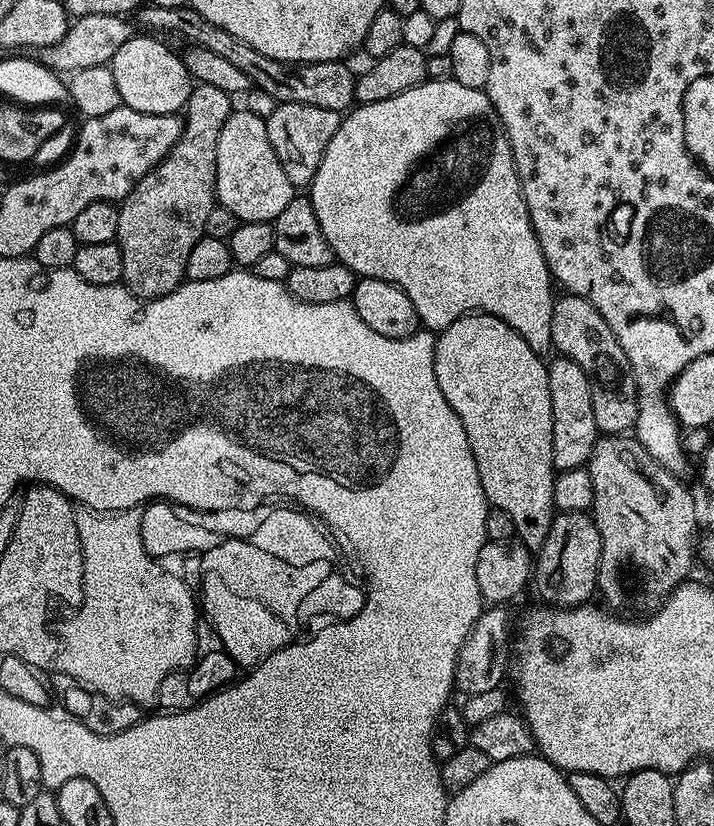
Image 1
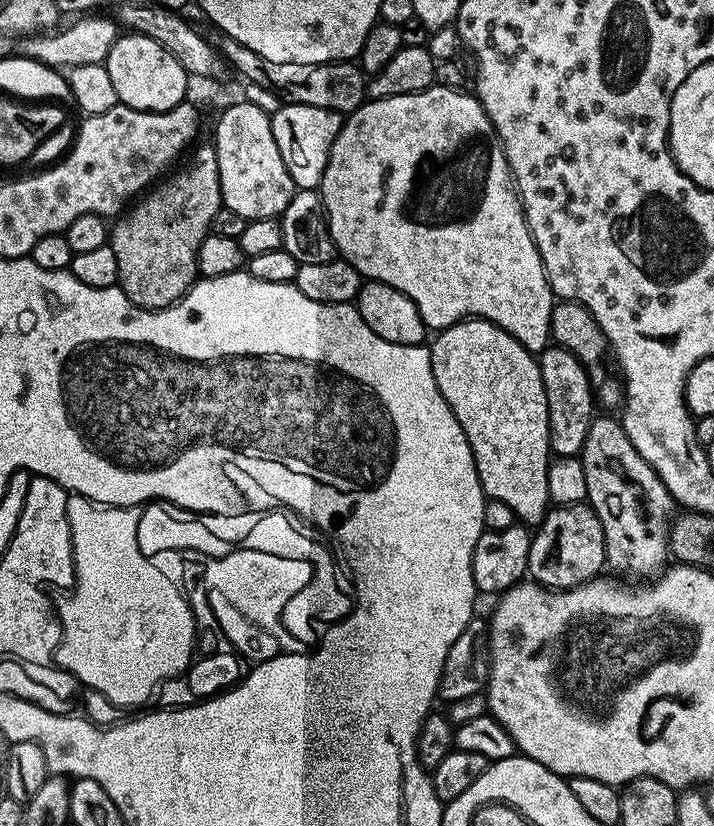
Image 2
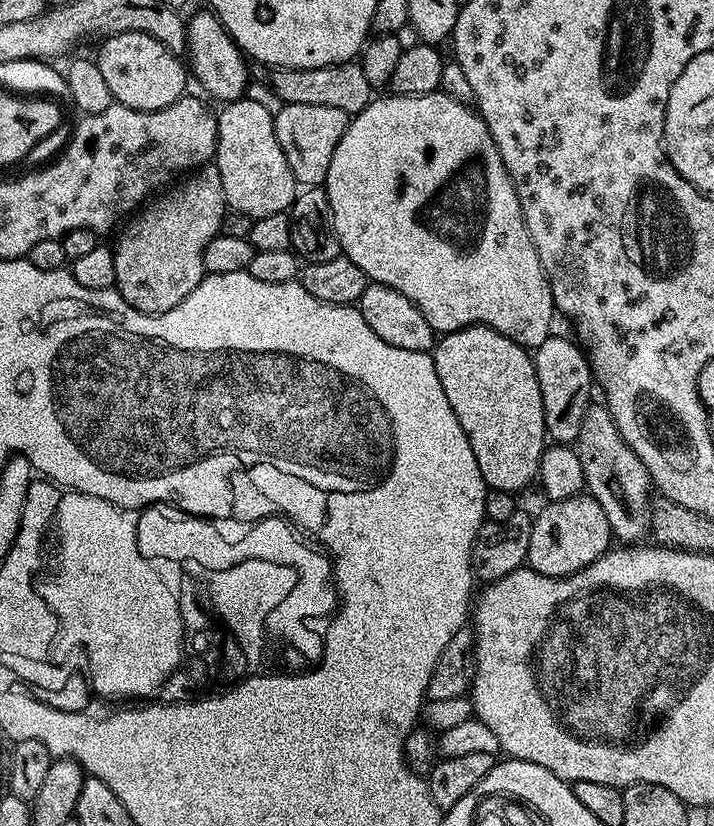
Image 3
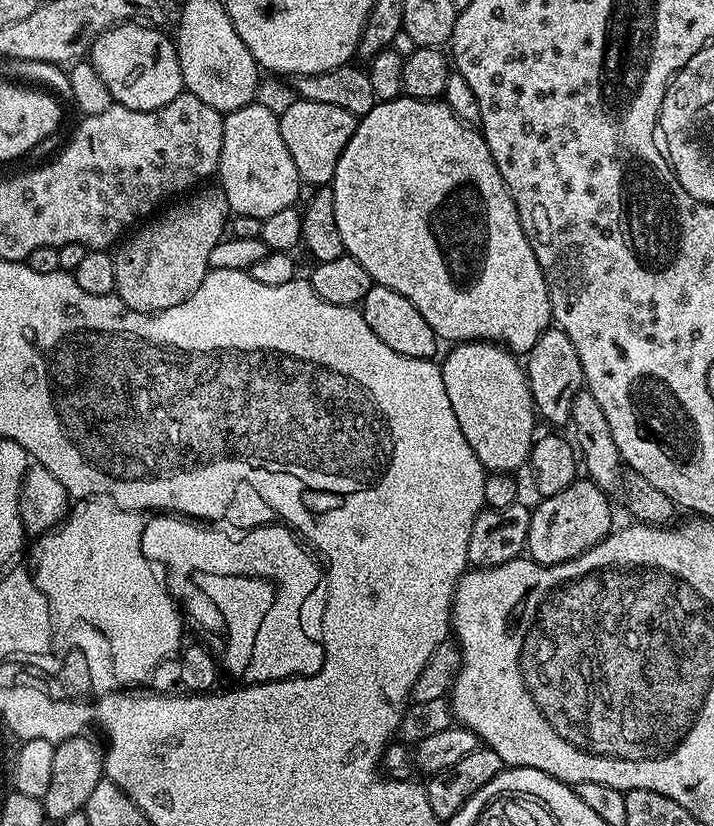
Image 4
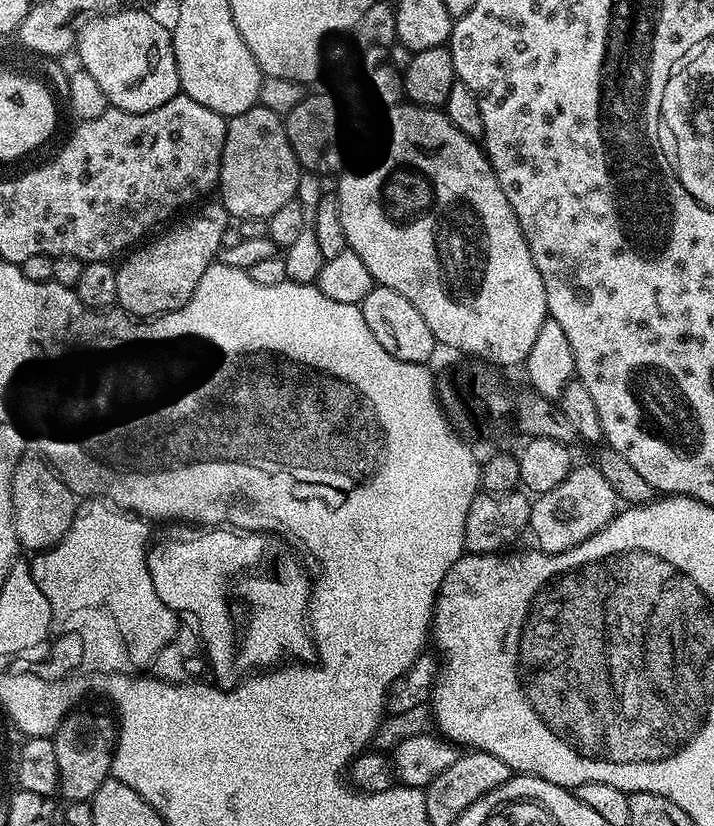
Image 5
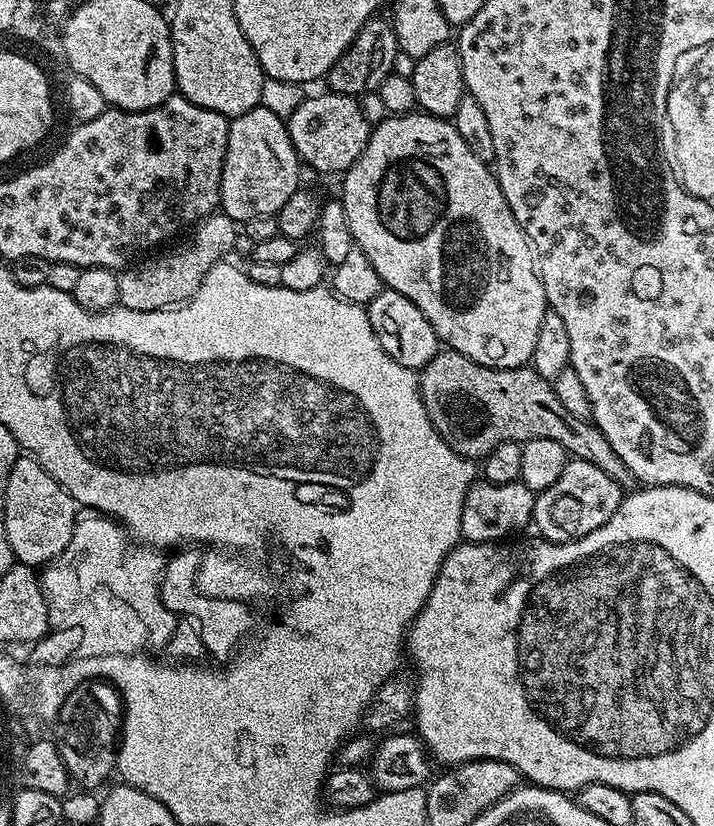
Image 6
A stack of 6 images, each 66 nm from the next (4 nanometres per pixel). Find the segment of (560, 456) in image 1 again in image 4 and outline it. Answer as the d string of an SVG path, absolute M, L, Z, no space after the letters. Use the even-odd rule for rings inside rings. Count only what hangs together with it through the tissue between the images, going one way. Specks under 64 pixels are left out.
M549 326L547 330L534 342L534 346L526 353L526 373L530 394L535 404L535 411L539 419L548 424L567 425L572 418L572 403L574 398L585 387L584 375L582 374L582 362L578 362L578 350L574 350L574 342L566 338L566 334L558 327Z

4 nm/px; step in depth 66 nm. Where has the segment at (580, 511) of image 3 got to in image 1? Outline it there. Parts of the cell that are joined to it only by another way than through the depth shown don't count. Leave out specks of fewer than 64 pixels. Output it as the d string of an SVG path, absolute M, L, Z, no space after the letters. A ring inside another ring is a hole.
M562 512L552 518L550 532L546 542L534 560L534 588L540 591L540 596L545 605L558 608L579 608L581 604L589 603L597 591L596 575L600 565L600 551L602 538L598 534L596 521L588 512Z

